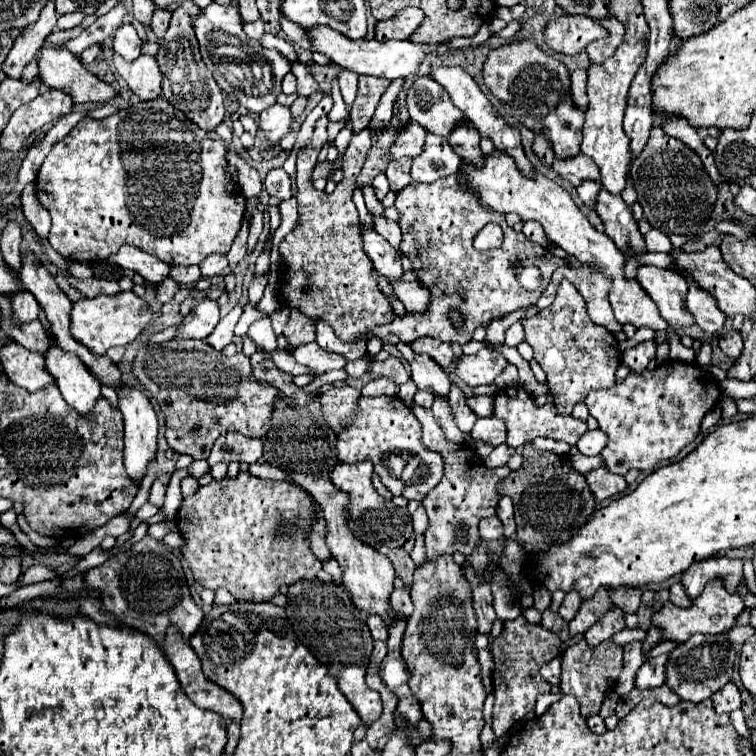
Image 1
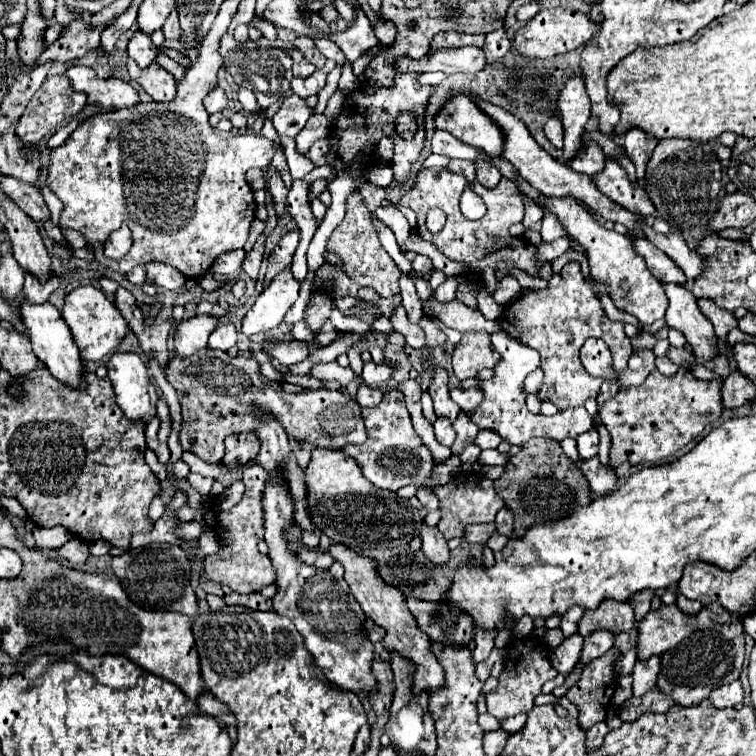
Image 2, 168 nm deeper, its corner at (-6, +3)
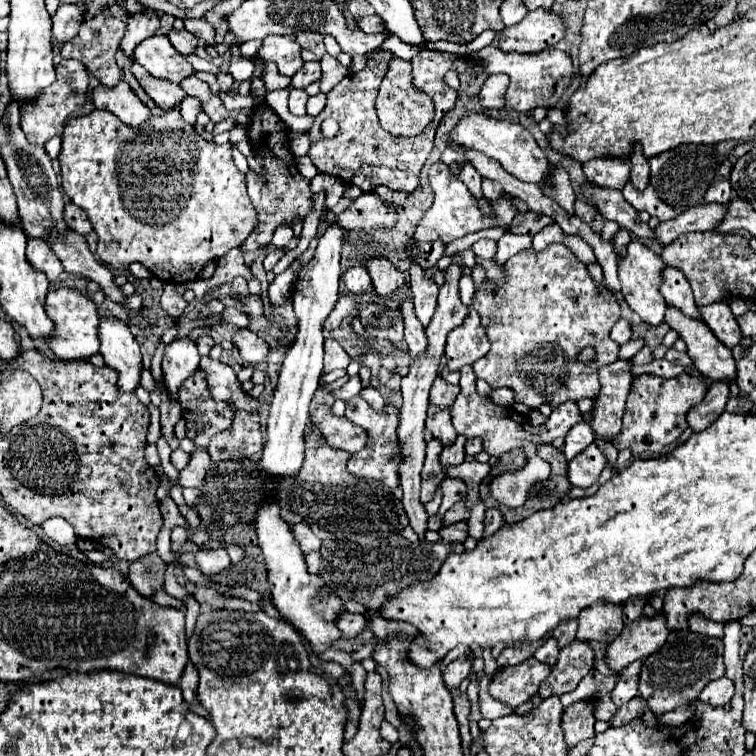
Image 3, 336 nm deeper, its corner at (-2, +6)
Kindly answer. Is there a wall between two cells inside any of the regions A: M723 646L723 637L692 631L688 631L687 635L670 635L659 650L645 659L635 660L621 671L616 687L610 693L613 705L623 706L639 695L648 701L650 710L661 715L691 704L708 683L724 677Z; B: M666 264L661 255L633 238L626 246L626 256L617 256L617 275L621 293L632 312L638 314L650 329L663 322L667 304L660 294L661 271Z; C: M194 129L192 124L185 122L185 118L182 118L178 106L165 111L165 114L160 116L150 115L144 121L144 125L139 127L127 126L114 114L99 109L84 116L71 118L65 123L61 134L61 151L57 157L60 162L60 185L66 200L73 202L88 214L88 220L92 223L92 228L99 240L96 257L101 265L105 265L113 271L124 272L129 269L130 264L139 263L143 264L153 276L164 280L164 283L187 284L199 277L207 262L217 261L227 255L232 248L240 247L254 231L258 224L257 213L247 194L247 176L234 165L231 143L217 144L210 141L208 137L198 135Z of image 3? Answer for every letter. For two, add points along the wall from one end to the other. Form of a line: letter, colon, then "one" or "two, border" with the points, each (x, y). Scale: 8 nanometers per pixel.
A: two, border (643, 659), (638, 679), (638, 694)
B: one
C: one

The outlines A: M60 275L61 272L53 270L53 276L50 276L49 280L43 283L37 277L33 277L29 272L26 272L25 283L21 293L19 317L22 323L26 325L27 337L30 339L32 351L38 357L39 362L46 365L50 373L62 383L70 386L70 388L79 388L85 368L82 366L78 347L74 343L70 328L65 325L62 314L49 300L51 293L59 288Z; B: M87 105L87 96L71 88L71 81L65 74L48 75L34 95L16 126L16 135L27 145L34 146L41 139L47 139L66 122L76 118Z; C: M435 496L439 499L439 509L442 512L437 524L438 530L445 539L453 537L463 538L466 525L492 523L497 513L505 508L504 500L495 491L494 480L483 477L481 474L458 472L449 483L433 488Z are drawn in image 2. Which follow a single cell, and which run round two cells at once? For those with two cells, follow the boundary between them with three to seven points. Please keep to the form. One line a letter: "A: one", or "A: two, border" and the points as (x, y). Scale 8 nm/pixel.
A: two, border (22, 299), (24, 298), (30, 303), (41, 303), (49, 300)
B: one
C: one

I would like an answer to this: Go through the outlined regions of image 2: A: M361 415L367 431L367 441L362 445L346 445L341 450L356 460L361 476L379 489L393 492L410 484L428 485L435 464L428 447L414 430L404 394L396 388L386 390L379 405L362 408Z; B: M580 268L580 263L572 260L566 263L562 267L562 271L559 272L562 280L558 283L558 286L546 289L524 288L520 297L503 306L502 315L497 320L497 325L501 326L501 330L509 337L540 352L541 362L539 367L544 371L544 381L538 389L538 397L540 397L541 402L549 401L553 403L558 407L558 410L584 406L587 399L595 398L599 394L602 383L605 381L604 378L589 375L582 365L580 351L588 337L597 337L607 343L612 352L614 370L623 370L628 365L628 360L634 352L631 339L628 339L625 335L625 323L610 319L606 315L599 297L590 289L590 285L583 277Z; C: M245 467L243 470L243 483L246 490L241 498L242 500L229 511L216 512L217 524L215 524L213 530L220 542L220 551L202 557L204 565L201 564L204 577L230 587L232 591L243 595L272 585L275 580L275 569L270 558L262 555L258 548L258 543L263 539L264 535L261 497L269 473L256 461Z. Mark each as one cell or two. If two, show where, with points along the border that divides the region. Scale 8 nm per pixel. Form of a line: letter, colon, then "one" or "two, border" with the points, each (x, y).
A: one
B: one
C: one

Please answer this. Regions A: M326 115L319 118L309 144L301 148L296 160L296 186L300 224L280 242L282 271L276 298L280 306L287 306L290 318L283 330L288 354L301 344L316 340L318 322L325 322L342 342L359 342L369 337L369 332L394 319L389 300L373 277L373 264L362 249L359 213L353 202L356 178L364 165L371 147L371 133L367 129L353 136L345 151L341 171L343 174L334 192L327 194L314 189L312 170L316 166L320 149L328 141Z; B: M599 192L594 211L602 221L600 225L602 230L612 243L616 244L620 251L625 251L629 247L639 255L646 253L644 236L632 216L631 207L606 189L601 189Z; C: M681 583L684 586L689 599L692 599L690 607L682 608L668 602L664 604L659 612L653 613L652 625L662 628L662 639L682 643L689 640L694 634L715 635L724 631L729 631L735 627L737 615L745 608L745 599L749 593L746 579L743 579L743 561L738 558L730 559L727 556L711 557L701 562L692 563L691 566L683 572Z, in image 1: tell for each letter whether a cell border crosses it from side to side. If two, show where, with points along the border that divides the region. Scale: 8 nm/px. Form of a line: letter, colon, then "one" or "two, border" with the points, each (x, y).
A: one
B: one
C: two, border (742, 578), (731, 592), (724, 586), (721, 578), (713, 578), (693, 601)

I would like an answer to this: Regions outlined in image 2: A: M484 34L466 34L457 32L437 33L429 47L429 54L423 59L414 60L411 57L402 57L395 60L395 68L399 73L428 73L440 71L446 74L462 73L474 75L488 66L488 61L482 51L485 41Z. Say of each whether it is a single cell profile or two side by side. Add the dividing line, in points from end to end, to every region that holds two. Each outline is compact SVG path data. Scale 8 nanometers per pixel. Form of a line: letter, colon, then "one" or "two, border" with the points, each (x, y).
A: two, border (480, 48), (466, 45), (439, 49), (429, 54)

